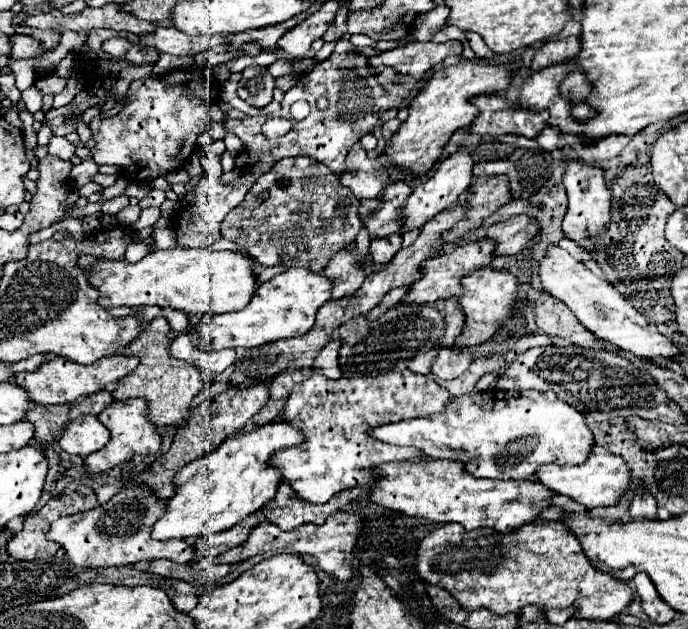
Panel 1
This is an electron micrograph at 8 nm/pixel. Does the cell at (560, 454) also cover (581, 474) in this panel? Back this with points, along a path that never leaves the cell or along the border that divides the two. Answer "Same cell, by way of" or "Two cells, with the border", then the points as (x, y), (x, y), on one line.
Two cells, with the border (534, 479), (536, 471), (541, 466), (546, 466), (547, 464), (561, 466), (581, 465), (586, 462), (586, 459), (589, 459), (591, 453)

